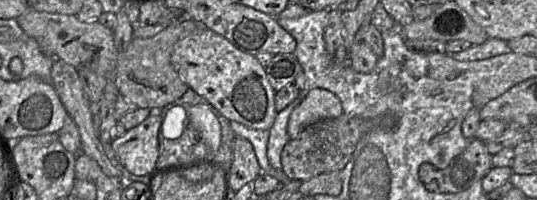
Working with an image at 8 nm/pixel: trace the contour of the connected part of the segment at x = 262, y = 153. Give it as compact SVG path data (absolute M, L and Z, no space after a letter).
M231 121L230 127L237 137L244 138L253 145L262 173L269 174L281 183L287 183L290 179L281 169L273 168L267 159L268 130L249 128L239 122Z

